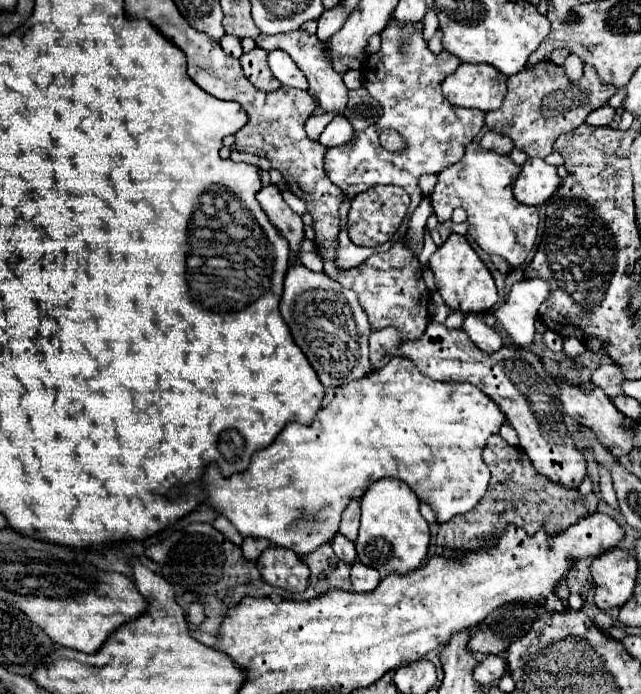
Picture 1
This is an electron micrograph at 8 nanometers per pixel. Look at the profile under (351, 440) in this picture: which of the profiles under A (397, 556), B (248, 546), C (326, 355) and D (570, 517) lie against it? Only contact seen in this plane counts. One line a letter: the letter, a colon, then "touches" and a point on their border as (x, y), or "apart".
A: touches (398, 480)
B: touches (259, 537)
C: touches (353, 380)
D: touches (483, 458)

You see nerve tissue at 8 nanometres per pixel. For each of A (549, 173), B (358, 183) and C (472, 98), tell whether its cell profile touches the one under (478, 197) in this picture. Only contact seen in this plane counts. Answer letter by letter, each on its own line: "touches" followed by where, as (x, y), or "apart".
A: touches (515, 196)
B: touches (459, 160)
C: apart

